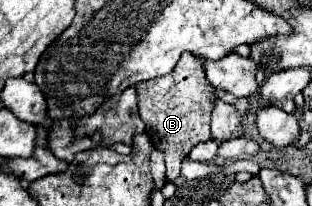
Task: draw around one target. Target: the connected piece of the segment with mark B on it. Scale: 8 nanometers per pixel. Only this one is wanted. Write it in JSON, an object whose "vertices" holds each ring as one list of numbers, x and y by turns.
{"vertices":[[184,54,176,68,154,80,140,82,138,90,138,108,146,124,146,132,152,144,166,154,166,176,176,180,180,176,180,164,188,156,194,144,210,140,210,114,216,100,224,98,224,92,214,88,204,74,200,58,194,54]]}

